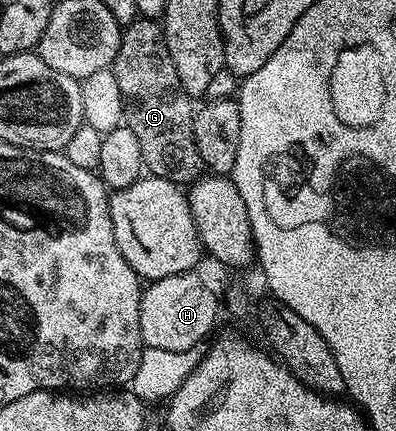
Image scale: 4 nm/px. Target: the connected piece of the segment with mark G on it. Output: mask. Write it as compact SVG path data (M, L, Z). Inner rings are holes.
M138 19L124 26L119 51L111 68L115 75L115 83L119 83L119 95L125 108L123 121L139 143L144 168L152 176L174 181L176 185L182 187L192 185L194 181L200 179L207 168L199 153L199 147L193 141L195 101L189 96L183 83L179 83L179 71L175 71L175 63L171 63L171 51L167 51L164 28L153 19Z

